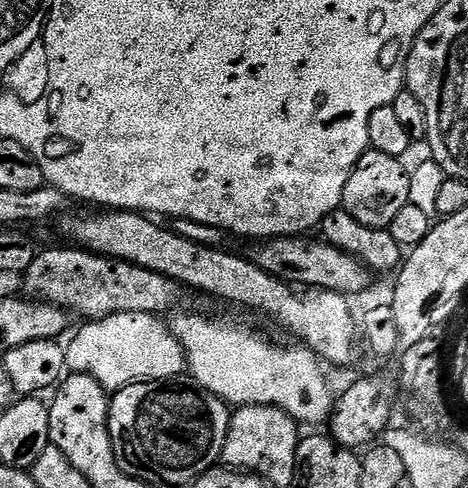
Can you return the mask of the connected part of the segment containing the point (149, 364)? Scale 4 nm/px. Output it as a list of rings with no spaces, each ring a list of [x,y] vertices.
[[[115,313],[112,317],[102,317],[98,321],[88,321],[76,334],[72,337],[72,342],[67,342],[64,354],[66,355],[66,363],[68,369],[72,373],[81,373],[82,375],[90,375],[94,379],[98,379],[98,383],[103,389],[109,391],[115,391],[126,387],[127,385],[133,385],[134,383],[142,383],[143,381],[166,381],[169,382],[173,379],[179,378],[180,373],[184,369],[184,349],[188,352],[188,369],[190,372],[191,380],[195,381],[205,393],[213,397],[221,397],[223,401],[227,401],[229,406],[239,407],[242,405],[273,405],[278,407],[282,411],[286,411],[291,415],[293,419],[297,421],[301,426],[307,427],[307,425],[320,425],[329,420],[332,416],[332,410],[334,408],[334,392],[328,386],[328,381],[324,378],[322,368],[322,362],[311,349],[307,347],[298,347],[300,349],[283,349],[280,345],[275,345],[272,341],[267,341],[260,333],[255,333],[252,329],[247,329],[244,325],[235,325],[232,321],[215,321],[212,317],[199,317],[196,313],[188,313],[185,317],[180,317],[172,325],[172,333],[163,325],[161,318],[155,313]]]

